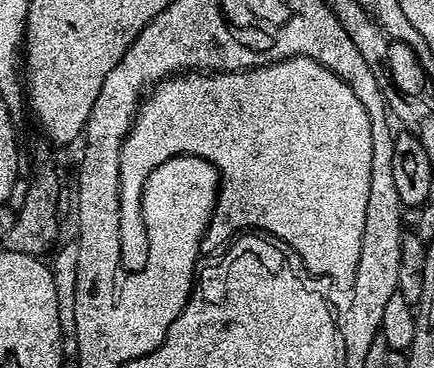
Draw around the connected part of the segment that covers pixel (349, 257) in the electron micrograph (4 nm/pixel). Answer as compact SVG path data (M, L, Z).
M288 56L284 60L277 60L265 68L248 68L245 72L205 72L189 71L185 74L167 76L159 80L145 93L144 99L138 106L138 113L134 116L134 125L130 132L122 139L120 150L120 254L122 255L122 268L125 272L139 272L148 266L148 234L142 221L142 195L144 186L156 170L168 158L173 156L199 156L213 164L218 169L220 183L218 185L218 201L214 203L214 213L210 224L202 236L202 252L217 253L225 249L243 230L261 230L273 239L283 243L302 260L303 269L311 277L327 276L338 288L353 289L356 282L356 270L360 262L362 249L362 235L364 234L364 218L368 210L368 182L372 182L372 122L368 118L368 110L356 98L352 86L344 82L332 70L325 68L310 56Z

